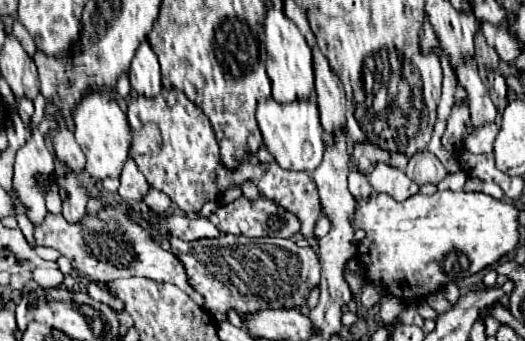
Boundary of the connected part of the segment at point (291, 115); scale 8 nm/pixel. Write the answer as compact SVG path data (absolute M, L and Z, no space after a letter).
M272 98L258 102L256 110L258 128L264 138L264 146L284 170L302 170L312 174L322 162L324 140L322 126L318 122L318 106L312 100L296 100L292 104L278 104Z

